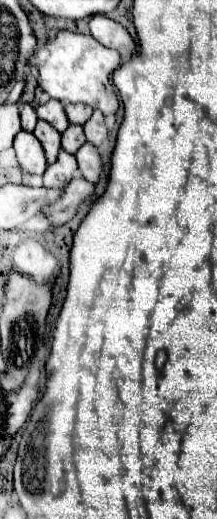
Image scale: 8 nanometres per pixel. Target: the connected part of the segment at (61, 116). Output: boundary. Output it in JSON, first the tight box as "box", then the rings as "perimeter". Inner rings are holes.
{"box":[37,100,69,134],"perimeter":[[[49,100],[47,104],[43,106],[37,106],[37,116],[45,122],[49,122],[59,134],[63,134],[69,126],[69,120],[67,120],[67,114],[63,110],[63,104],[59,100]]]}

